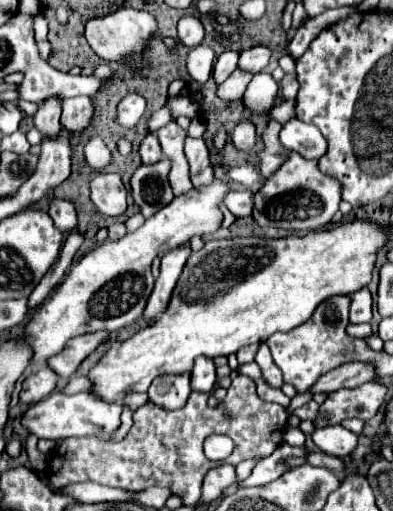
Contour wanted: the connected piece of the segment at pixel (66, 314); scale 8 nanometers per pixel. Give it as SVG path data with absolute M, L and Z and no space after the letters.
M215 179L209 187L193 187L185 195L175 197L167 207L147 219L137 231L119 241L105 241L81 261L77 261L65 279L55 287L53 295L35 311L33 319L23 327L23 339L33 349L31 365L47 365L49 357L63 351L65 343L77 335L95 331L121 331L133 325L147 305L153 291L151 261L171 247L187 243L195 235L215 233L221 227L219 203L225 199L229 185Z

